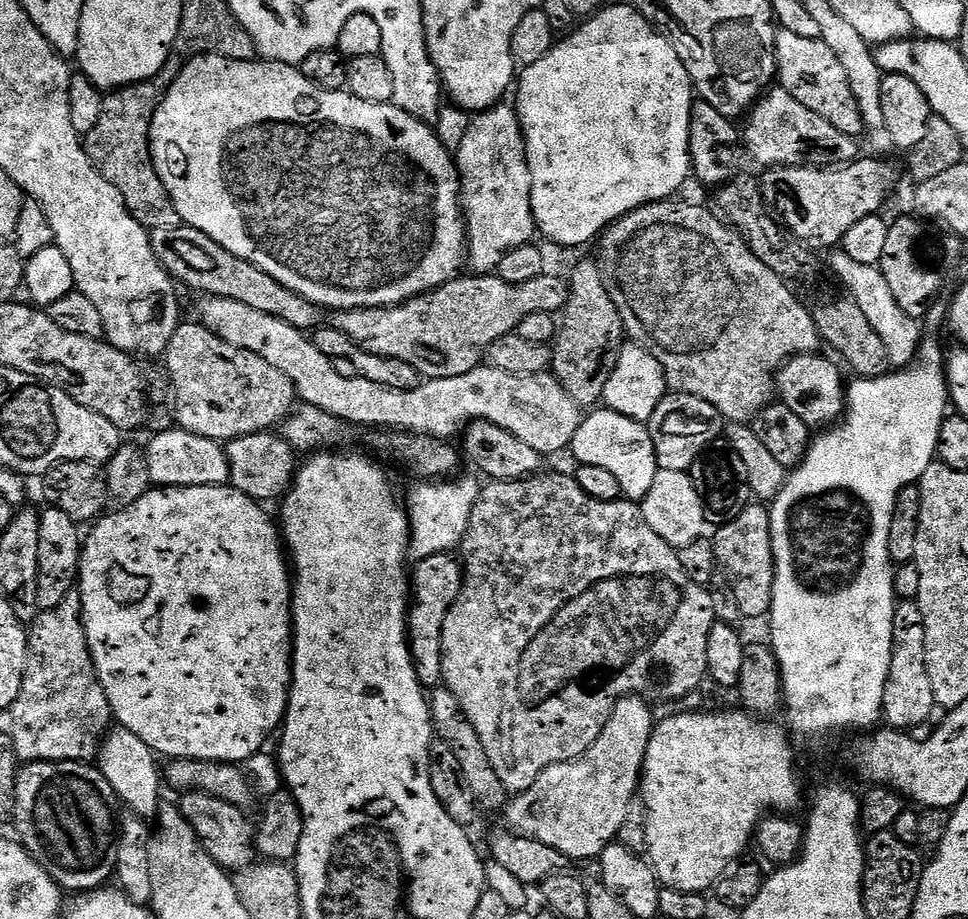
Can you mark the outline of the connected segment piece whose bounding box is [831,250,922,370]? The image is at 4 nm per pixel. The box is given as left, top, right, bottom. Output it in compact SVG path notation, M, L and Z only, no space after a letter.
M847 250L833 251L831 256L832 272L844 283L843 291L851 296L854 302L858 302L863 316L870 321L870 326L874 326L876 333L882 337L889 365L896 370L908 367L913 360L917 359L920 350L921 321L915 316L906 314L906 310L902 310L902 306L898 306L879 266L858 262L855 258L850 258Z

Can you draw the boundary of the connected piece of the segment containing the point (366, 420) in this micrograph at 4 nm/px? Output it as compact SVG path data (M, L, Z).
M205 295L201 300L204 301L200 304L199 323L226 342L278 366L290 378L303 403L318 406L318 410L326 410L326 414L334 414L350 425L365 424L368 430L405 430L452 438L469 422L485 420L502 426L502 430L510 430L514 438L522 438L522 442L542 454L560 452L563 448L565 451L574 434L578 434L582 409L548 372L515 376L481 366L470 370L470 374L458 374L458 378L425 379L414 390L394 390L394 386L378 386L378 382L366 382L361 376L338 374L332 359L322 354L301 329L282 322L282 318L264 314L262 310L250 310L242 302L221 296Z

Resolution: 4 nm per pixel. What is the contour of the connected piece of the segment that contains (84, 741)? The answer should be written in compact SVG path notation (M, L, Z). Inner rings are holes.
M79 591L66 594L54 610L40 612L27 634L28 661L22 690L10 709L10 731L21 765L39 760L95 761L114 717L90 654Z

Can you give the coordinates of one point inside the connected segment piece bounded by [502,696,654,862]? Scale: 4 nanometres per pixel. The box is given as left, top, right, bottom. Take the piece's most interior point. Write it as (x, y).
(578, 806)

